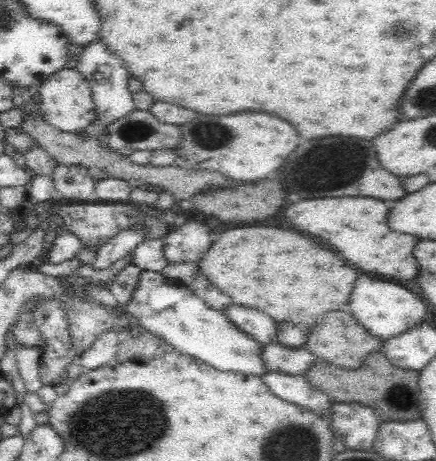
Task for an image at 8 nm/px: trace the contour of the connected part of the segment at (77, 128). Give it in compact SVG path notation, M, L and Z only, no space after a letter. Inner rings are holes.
M61 69L41 80L33 91L39 95L39 104L34 105L39 118L66 133L80 134L87 124L93 122L95 107L87 81L77 69Z

